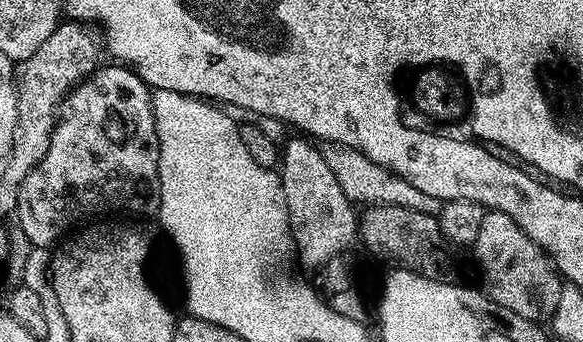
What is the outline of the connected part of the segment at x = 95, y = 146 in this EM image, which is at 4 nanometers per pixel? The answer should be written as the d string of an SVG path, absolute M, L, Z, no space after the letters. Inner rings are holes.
M125 65L106 66L99 66L62 100L48 153L44 153L40 165L36 165L20 185L16 220L30 247L53 248L73 223L89 215L118 215L123 211L126 215L157 216L160 205L158 134L154 128L151 88Z

